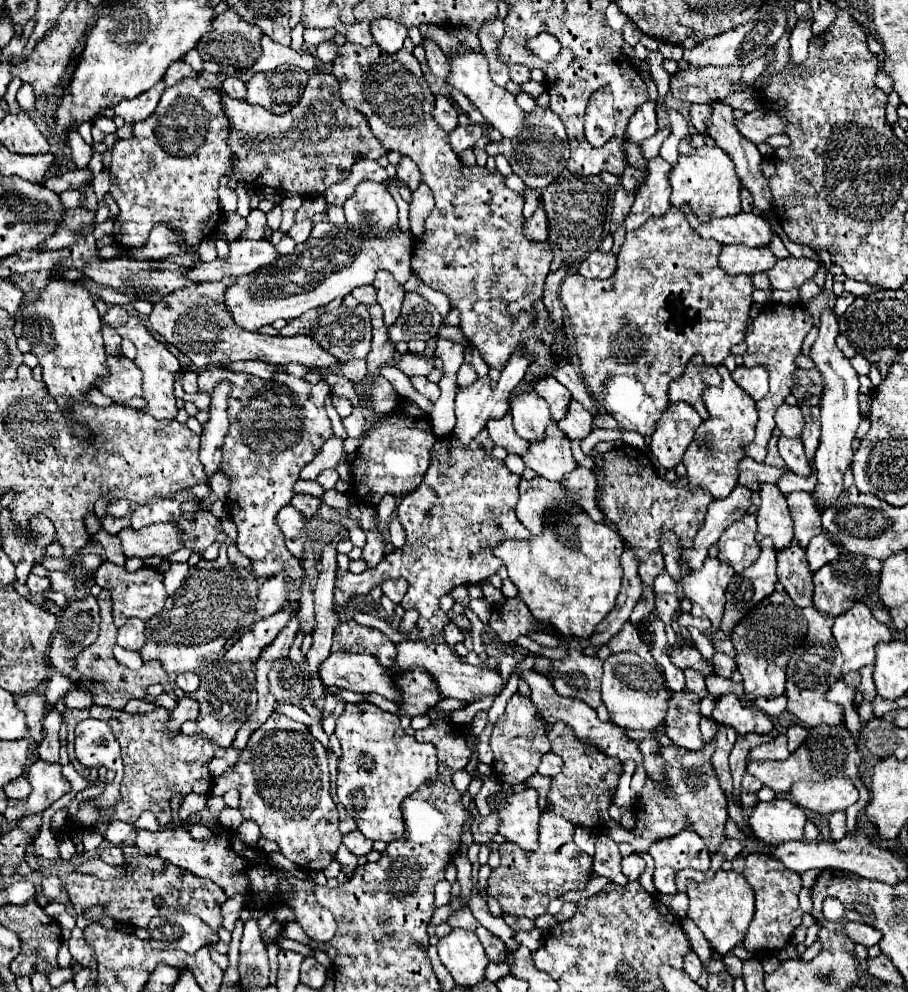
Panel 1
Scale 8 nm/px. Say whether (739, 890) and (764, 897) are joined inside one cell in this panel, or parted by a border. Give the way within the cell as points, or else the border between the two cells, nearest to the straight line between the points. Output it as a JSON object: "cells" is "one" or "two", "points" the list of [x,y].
{"cells":"two","points":[[741,945],[755,912],[753,888],[747,883],[742,874]]}

